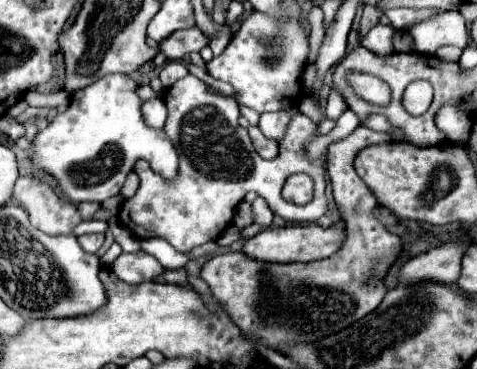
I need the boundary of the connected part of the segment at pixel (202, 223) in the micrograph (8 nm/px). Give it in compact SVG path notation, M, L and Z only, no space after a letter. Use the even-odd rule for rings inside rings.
M187 75L179 79L171 89L167 89L163 99L169 109L165 133L177 147L177 153L181 153L179 175L173 181L165 181L163 177L157 177L157 173L153 173L145 161L139 161L135 165L135 173L139 175L141 185L131 199L125 199L123 211L127 213L127 227L131 231L137 227L143 229L133 231L137 237L161 237L181 253L187 253L207 241L217 241L221 233L233 223L235 207L249 191L261 195L269 203L273 213L293 223L313 223L327 213L323 167L325 155L329 143L347 137L359 125L359 117L351 109L343 111L343 115L337 119L335 129L327 135L315 135L317 125L303 113L297 113L287 127L285 139L279 143L281 153L275 159L267 161L255 151L247 129L241 127L241 131L237 131L239 105L233 97L211 93L207 89L207 83L193 75ZM301 147L305 147L307 153L301 153ZM293 173L307 173L315 181L313 199L307 205L293 205L281 197L281 189L287 177L291 177Z

